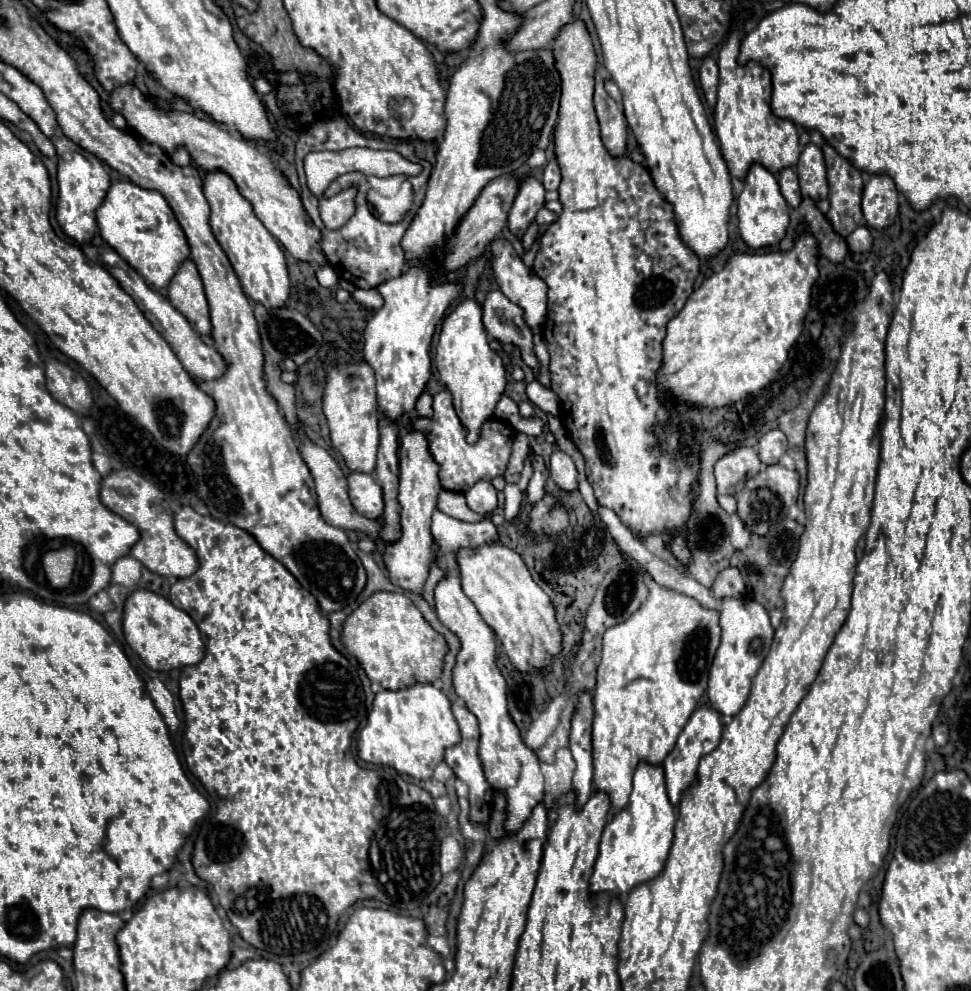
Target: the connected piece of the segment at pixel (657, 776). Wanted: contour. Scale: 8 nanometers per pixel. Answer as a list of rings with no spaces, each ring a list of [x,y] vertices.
[[[642,762],[634,774],[630,802],[604,828],[600,854],[590,878],[590,894],[630,894],[632,888],[660,876],[664,870],[664,860],[668,858],[668,848],[672,846],[674,824],[676,812],[666,794],[662,766],[650,766]]]

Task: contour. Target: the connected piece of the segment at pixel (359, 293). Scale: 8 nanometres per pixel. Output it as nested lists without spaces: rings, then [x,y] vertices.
[[[356,288],[352,296],[354,296],[354,300],[356,300],[358,304],[362,304],[362,306],[366,306],[366,308],[372,308],[372,310],[378,310],[378,308],[382,308],[382,306],[384,306],[382,296],[380,296],[374,288],[372,288],[372,290]]]

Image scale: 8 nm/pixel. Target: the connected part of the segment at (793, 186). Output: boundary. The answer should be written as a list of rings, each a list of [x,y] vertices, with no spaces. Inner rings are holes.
[[[794,168],[780,170],[778,182],[780,182],[780,190],[782,190],[782,196],[786,198],[786,202],[792,208],[796,208],[800,204],[800,200],[802,200],[802,194],[800,194],[800,188],[798,188],[798,178],[796,178]]]

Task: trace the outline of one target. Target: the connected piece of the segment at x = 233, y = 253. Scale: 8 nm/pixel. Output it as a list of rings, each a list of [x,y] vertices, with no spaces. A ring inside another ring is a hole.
[[[210,172],[204,178],[204,196],[212,208],[210,226],[226,252],[246,296],[266,308],[280,308],[290,298],[290,278],[280,242],[256,218],[250,202],[238,192],[232,178],[224,172]]]

